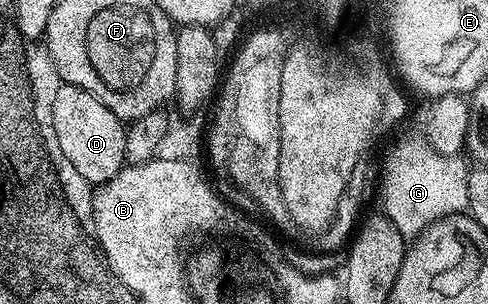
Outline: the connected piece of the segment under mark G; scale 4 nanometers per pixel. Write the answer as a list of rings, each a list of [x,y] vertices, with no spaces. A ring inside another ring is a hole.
[[[425,138],[420,140],[401,140],[389,152],[385,160],[385,173],[381,176],[381,204],[384,215],[407,238],[416,238],[436,220],[445,216],[456,216],[464,213],[469,207],[469,174],[470,169],[456,155],[439,153]]]

